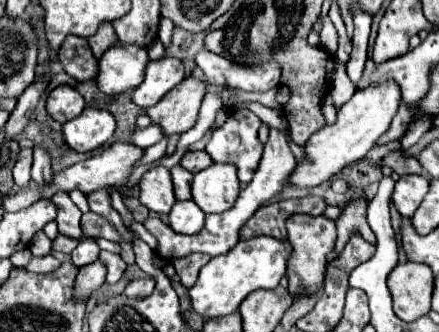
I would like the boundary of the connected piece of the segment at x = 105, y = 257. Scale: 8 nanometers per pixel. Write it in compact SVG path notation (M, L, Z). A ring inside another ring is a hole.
M100 251L100 261L106 265L106 269L108 269L108 283L116 283L122 275L124 275L124 271L126 271L126 263L122 261L122 257L120 255L116 255L116 253L110 253L110 251Z

